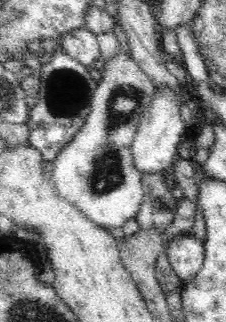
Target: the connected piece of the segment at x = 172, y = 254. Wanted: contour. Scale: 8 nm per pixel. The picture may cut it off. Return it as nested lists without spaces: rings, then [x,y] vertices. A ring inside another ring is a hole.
[[[180,235],[169,242],[164,265],[183,281],[193,281],[204,263],[204,242],[193,235]]]

